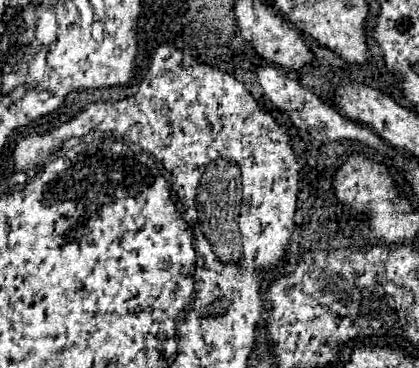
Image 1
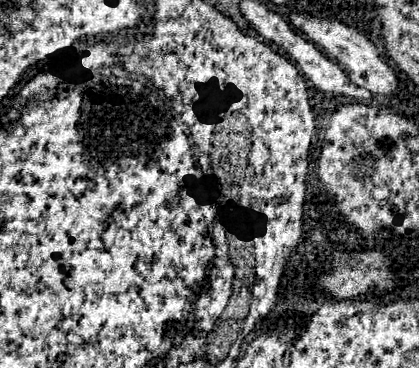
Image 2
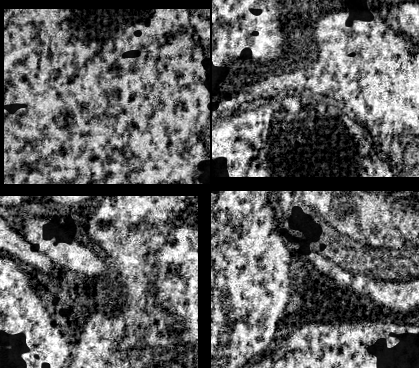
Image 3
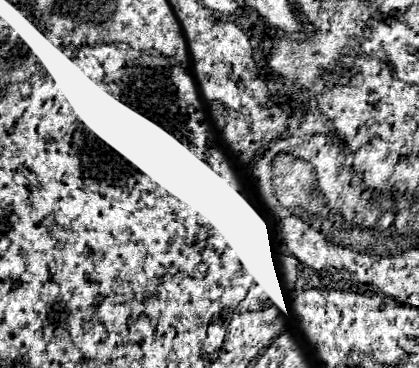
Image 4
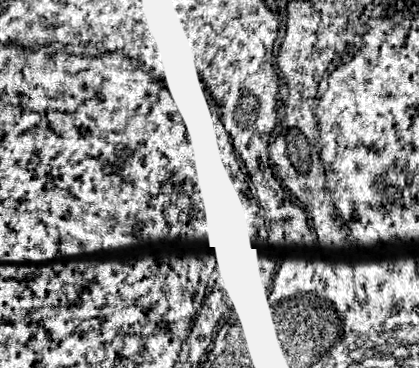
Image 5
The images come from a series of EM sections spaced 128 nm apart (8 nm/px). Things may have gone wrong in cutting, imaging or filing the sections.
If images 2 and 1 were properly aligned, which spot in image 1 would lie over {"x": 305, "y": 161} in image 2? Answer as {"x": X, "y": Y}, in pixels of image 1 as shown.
{"x": 295, "y": 190}

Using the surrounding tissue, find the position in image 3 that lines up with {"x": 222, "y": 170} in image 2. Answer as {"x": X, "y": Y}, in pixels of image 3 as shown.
{"x": 202, "y": 34}

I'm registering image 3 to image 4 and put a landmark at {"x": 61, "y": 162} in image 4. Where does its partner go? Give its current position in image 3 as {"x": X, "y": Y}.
{"x": 52, "y": 14}

